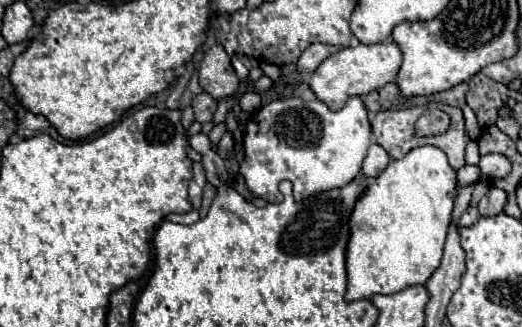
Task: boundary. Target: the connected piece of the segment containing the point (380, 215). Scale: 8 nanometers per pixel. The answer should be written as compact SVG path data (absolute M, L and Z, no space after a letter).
M433 145L411 149L403 159L391 161L387 169L367 185L349 215L347 257L347 301L369 299L377 293L393 295L411 285L425 285L439 267L445 247L445 235L451 221L451 209L457 195L455 171L447 163L447 155Z

